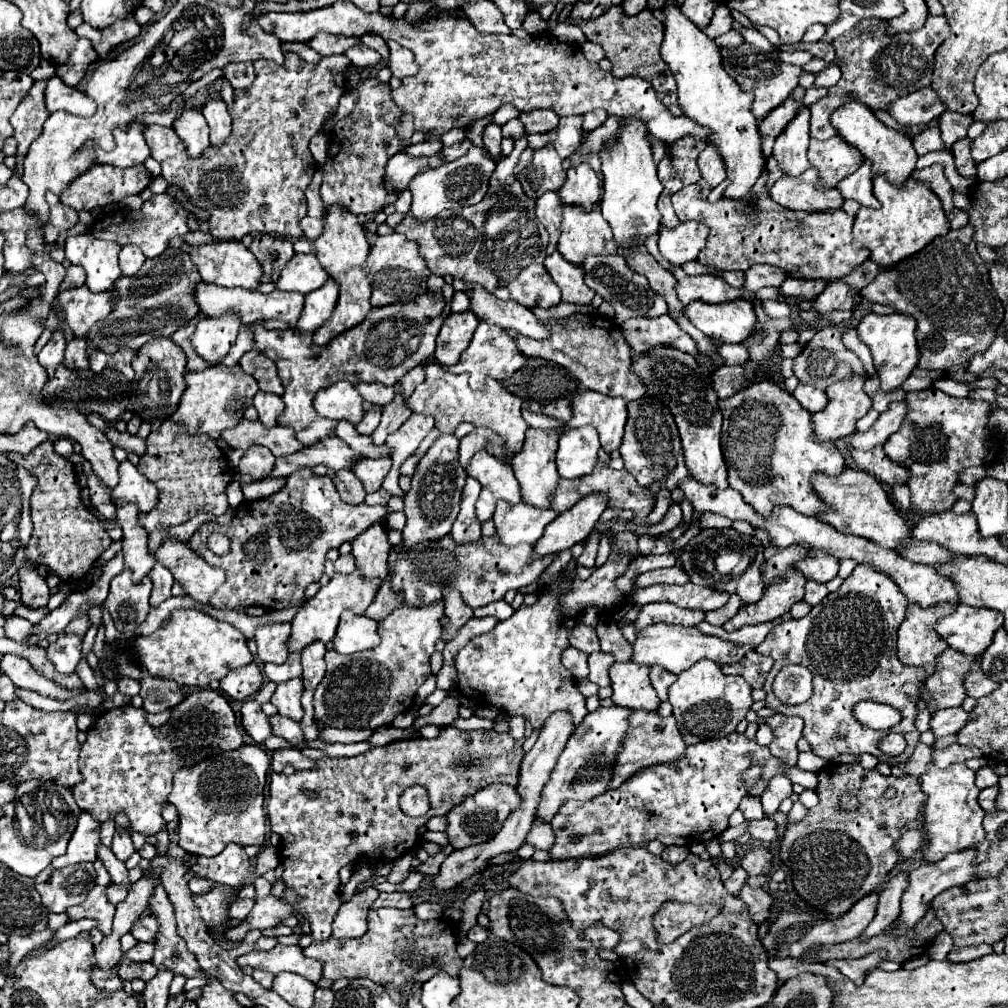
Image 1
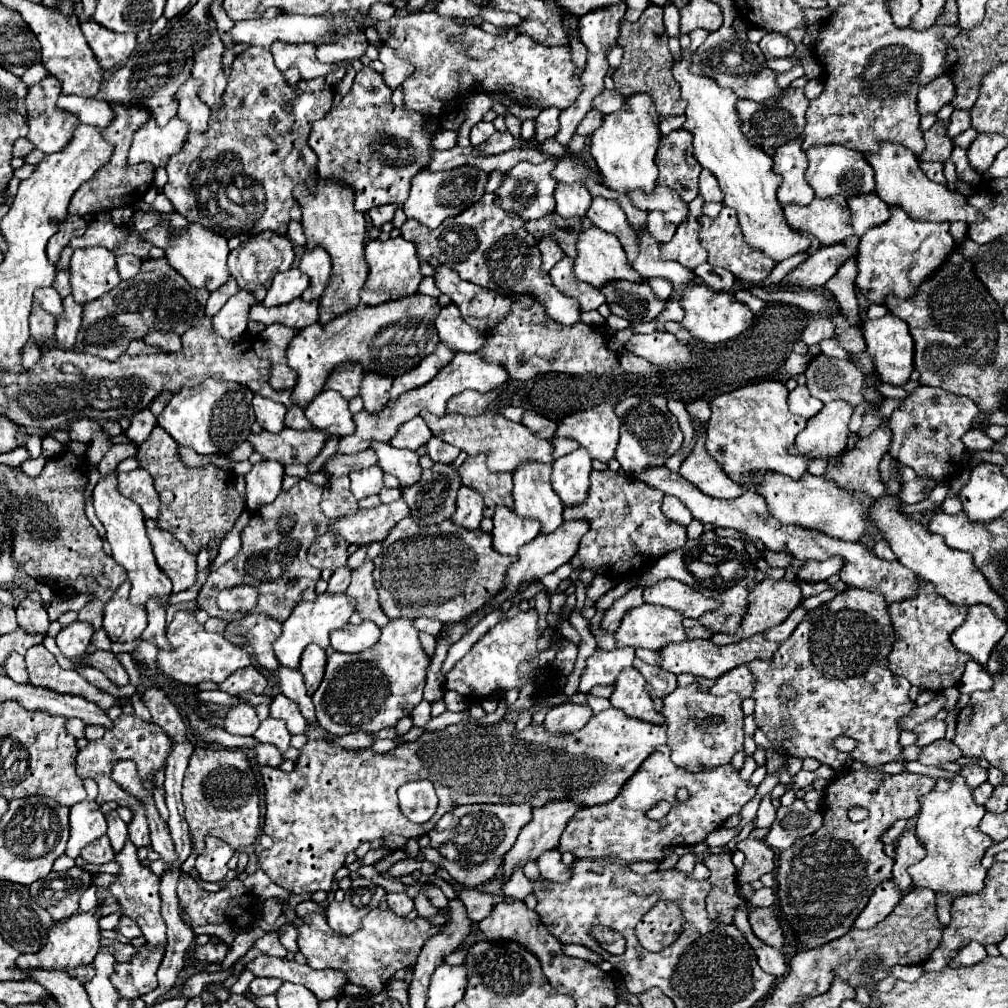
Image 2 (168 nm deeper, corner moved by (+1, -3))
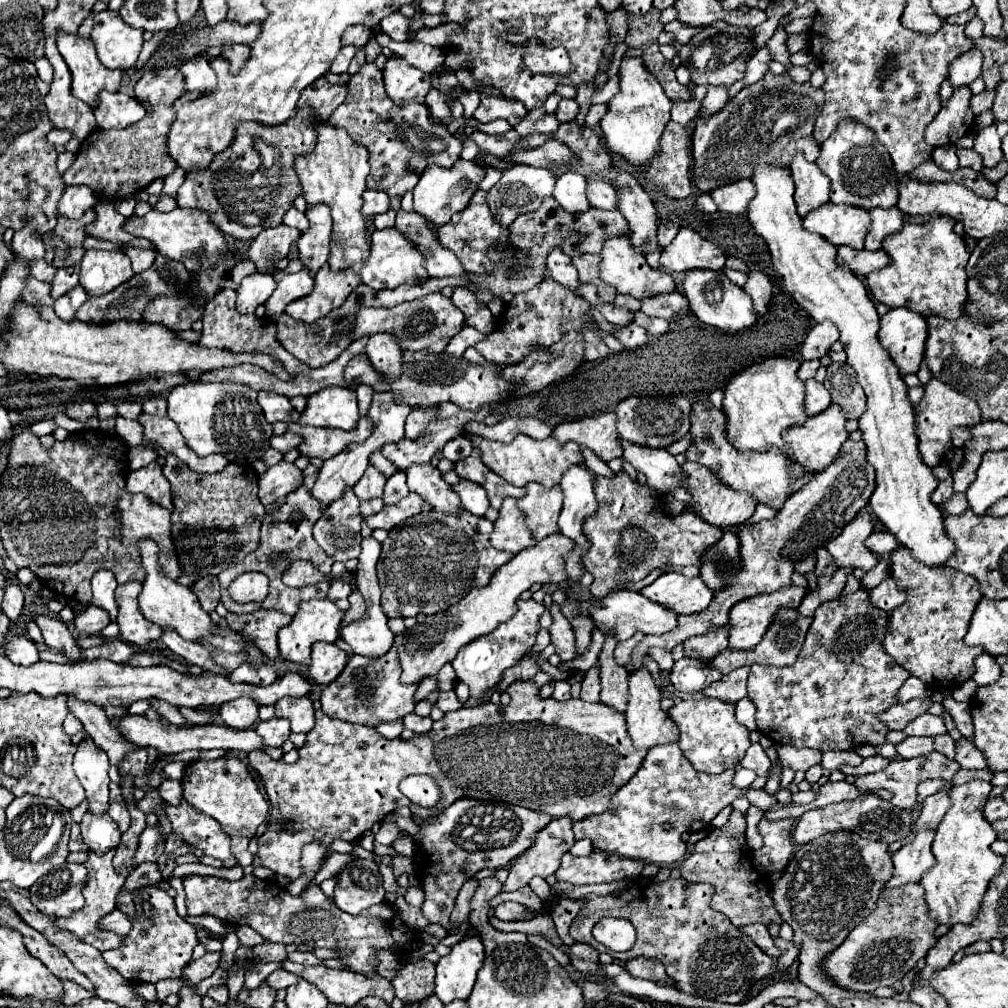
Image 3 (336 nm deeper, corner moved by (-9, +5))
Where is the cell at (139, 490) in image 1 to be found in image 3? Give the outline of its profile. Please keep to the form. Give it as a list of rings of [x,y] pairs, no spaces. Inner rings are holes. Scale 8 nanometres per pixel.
[[[149,463],[149,465],[141,467],[141,469],[129,471],[125,487],[127,487],[129,493],[143,493],[153,503],[173,511],[169,481],[161,473],[161,465],[159,463]]]

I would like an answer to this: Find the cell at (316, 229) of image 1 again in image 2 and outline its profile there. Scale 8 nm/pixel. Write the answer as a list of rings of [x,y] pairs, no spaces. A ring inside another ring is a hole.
[[[291,221],[291,223],[289,223],[287,237],[289,237],[295,245],[301,245],[301,247],[307,243],[307,237],[305,237],[305,233],[303,233],[303,225],[301,225],[299,221]]]

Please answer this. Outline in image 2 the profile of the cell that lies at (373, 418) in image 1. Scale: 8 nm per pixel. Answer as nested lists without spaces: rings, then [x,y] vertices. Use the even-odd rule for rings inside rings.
[[[365,373],[365,379],[361,383],[361,399],[365,403],[367,413],[381,413],[381,409],[385,409],[385,403],[389,401],[391,381],[391,377]]]

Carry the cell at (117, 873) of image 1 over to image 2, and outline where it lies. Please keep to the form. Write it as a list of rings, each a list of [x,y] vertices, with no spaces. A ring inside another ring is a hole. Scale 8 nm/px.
[[[103,835],[103,837],[99,837],[97,841],[89,843],[85,849],[81,849],[81,857],[83,857],[87,863],[91,863],[91,865],[103,865],[103,863],[113,861],[115,853],[113,853],[113,849],[111,849],[111,845],[109,845],[107,835]]]

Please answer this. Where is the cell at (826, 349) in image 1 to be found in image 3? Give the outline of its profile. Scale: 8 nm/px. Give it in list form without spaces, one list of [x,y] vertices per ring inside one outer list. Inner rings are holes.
[[[831,363],[827,367],[825,389],[831,393],[831,401],[843,407],[847,419],[859,419],[865,413],[865,393],[849,365]]]

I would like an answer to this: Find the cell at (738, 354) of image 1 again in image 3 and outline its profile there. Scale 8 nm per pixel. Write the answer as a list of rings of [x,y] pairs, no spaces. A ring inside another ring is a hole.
[[[635,323],[627,325],[627,329],[617,329],[613,333],[613,337],[619,339],[619,343],[623,347],[627,347],[627,349],[637,349],[637,347],[641,347],[641,345],[645,345],[645,343],[651,341],[651,337],[645,333],[645,329],[637,327]]]

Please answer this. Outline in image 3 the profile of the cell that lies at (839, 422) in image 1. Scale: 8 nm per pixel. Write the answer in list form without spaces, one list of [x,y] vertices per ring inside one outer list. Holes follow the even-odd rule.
[[[831,405],[827,411],[809,417],[803,425],[799,425],[799,427],[795,425],[795,427],[787,429],[787,433],[783,433],[783,439],[787,441],[787,447],[789,447],[789,451],[785,453],[787,459],[791,463],[803,465],[803,475],[823,471],[825,467],[829,467],[833,463],[841,445],[849,439],[849,433],[845,431],[845,415],[837,405]]]

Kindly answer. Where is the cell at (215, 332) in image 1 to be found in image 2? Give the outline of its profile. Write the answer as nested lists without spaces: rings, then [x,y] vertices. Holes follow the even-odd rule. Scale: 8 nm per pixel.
[[[247,291],[233,295],[221,311],[213,317],[213,333],[223,339],[235,339],[247,331],[249,305],[255,303],[255,297]]]

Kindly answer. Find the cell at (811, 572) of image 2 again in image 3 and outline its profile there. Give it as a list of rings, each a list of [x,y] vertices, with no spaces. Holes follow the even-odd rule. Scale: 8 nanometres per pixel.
[[[863,509],[859,511],[859,517],[855,517],[855,521],[851,521],[851,525],[847,525],[847,529],[827,545],[837,567],[861,567],[869,571],[879,563],[879,557],[863,545],[863,541],[873,533],[873,527],[875,521],[871,513]]]

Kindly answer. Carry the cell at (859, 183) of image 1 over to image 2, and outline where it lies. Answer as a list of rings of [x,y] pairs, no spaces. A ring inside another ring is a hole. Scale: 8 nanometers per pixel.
[[[863,193],[857,197],[851,197],[849,201],[849,209],[851,209],[851,227],[857,233],[857,237],[861,237],[867,229],[881,225],[885,221],[885,217],[889,217],[889,207],[887,203],[883,203],[875,193]]]

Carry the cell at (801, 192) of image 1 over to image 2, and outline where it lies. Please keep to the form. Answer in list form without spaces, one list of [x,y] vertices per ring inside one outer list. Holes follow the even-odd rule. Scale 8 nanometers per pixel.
[[[815,197],[809,205],[785,205],[783,213],[793,229],[813,233],[825,247],[843,243],[843,239],[853,235],[849,225],[851,213],[843,197]]]

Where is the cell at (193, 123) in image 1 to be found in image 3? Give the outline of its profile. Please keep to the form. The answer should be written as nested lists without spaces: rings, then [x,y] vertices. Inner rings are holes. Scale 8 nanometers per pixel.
[[[205,55],[193,57],[185,63],[181,63],[179,71],[185,75],[185,89],[195,91],[195,89],[211,89],[215,87],[215,73],[209,67],[209,59]]]

